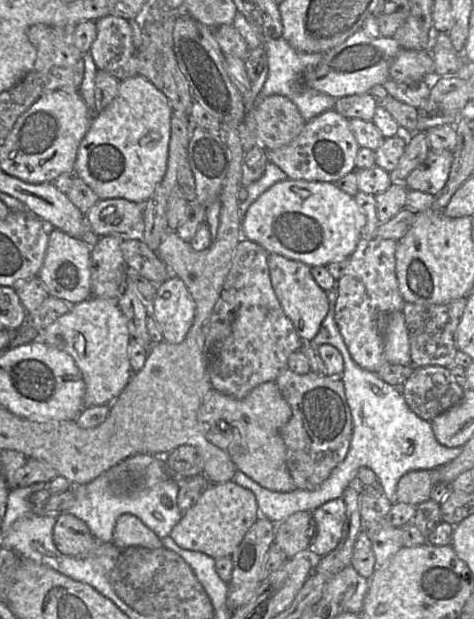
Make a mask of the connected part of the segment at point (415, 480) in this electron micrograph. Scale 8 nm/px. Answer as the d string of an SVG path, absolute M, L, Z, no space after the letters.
M435 469L410 471L397 484L396 502L417 506L430 499L437 483L438 471Z

